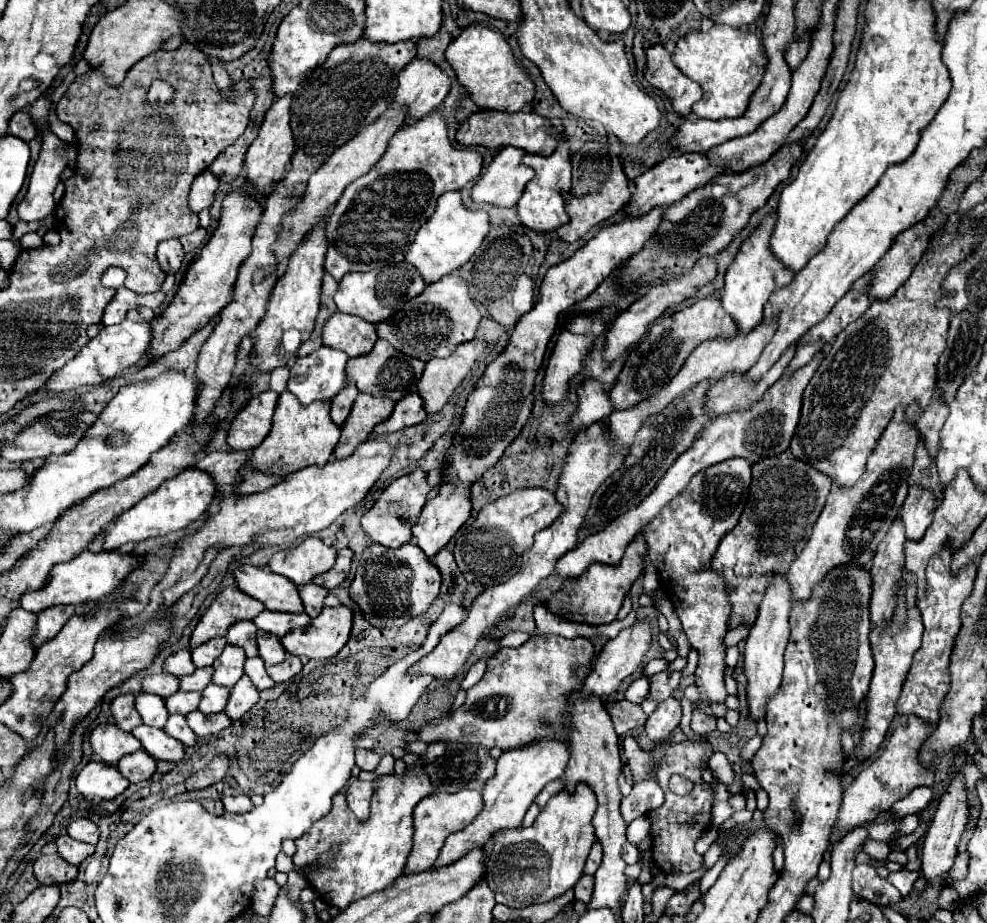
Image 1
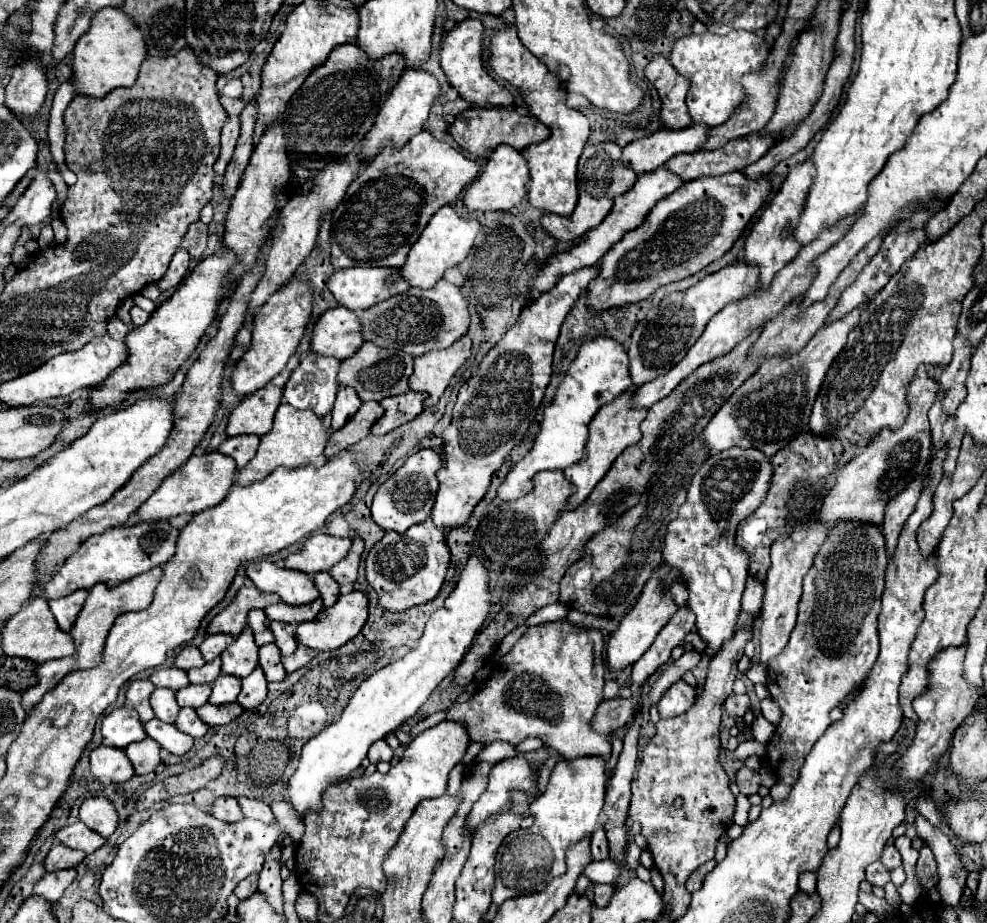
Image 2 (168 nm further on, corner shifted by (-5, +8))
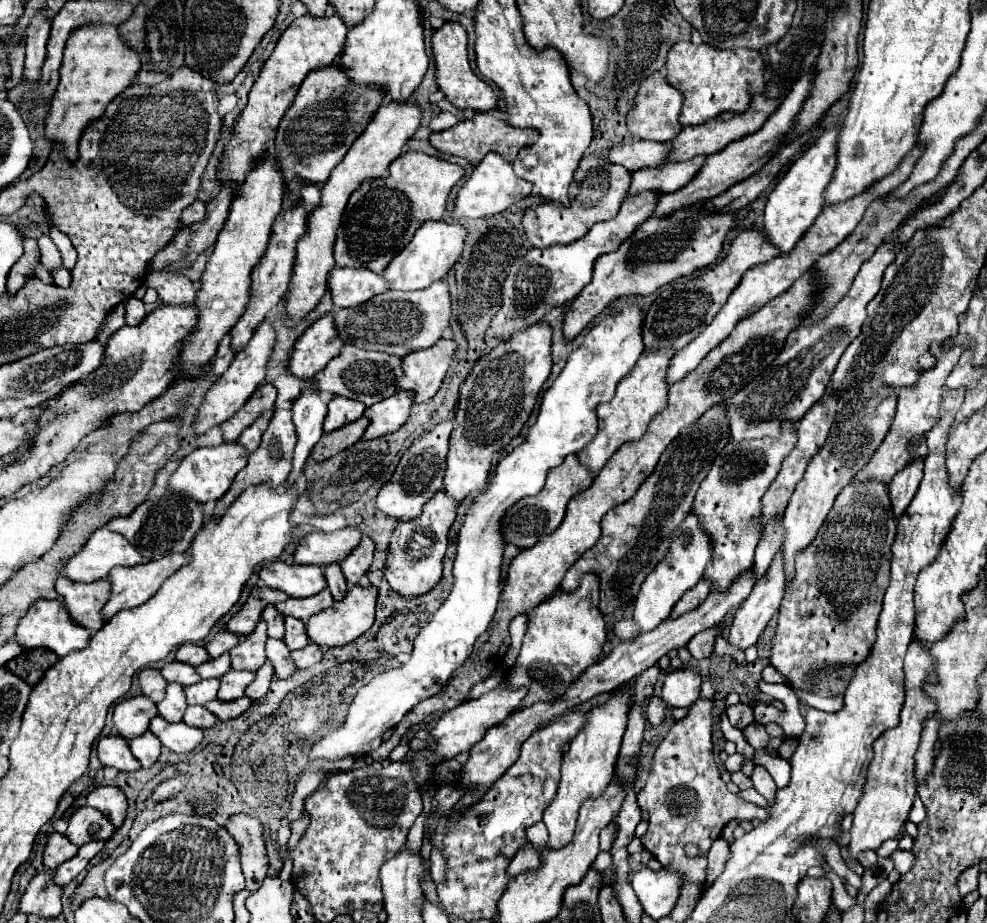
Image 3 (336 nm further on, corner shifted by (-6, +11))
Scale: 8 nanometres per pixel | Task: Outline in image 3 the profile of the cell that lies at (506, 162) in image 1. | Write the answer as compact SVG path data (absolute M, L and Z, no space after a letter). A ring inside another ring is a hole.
M489 152L479 166L475 168L475 172L467 178L467 182L459 188L457 192L457 202L455 202L455 210L453 216L455 218L483 218L483 216L493 216L499 214L503 210L507 210L511 204L531 196L533 192L533 184L519 178L513 172L513 164L509 160L505 160L499 152Z

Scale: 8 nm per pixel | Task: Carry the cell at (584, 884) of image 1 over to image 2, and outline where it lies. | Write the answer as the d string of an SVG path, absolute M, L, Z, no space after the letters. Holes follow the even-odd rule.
M594 885L594 905L606 907L608 899L612 895L614 895L614 887L612 885Z

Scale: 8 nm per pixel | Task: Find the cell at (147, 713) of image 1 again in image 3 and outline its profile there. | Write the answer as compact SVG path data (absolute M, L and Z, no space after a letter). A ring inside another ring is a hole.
M167 684L165 698L157 704L159 714L167 722L181 722L185 708L187 708L187 702L185 702L185 694L183 694L183 686L181 684Z

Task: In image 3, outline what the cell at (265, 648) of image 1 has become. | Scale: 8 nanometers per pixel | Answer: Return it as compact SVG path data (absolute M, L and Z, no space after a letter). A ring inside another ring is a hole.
M293 616L285 618L285 638L283 642L287 644L289 650L299 650L307 646L309 636L305 636L305 624Z

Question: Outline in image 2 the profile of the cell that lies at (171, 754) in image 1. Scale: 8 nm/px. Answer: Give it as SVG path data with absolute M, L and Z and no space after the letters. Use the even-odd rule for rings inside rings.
M152 719L144 725L148 737L152 737L162 749L170 751L172 755L184 755L192 749L194 745L194 739L182 731L178 731L174 725L170 723L164 723L160 719Z

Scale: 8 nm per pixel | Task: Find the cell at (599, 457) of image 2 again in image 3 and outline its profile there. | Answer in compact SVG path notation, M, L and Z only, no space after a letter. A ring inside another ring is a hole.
M643 352L643 356L637 362L637 368L633 368L633 374L627 376L621 384L617 384L617 392L613 400L597 406L597 418L599 418L599 432L595 440L585 448L585 452L577 454L579 462L591 470L593 476L601 472L601 468L607 464L607 460L625 444L631 440L639 440L645 434L645 428L649 420L665 408L665 368L669 366L671 356L665 356L665 352Z

